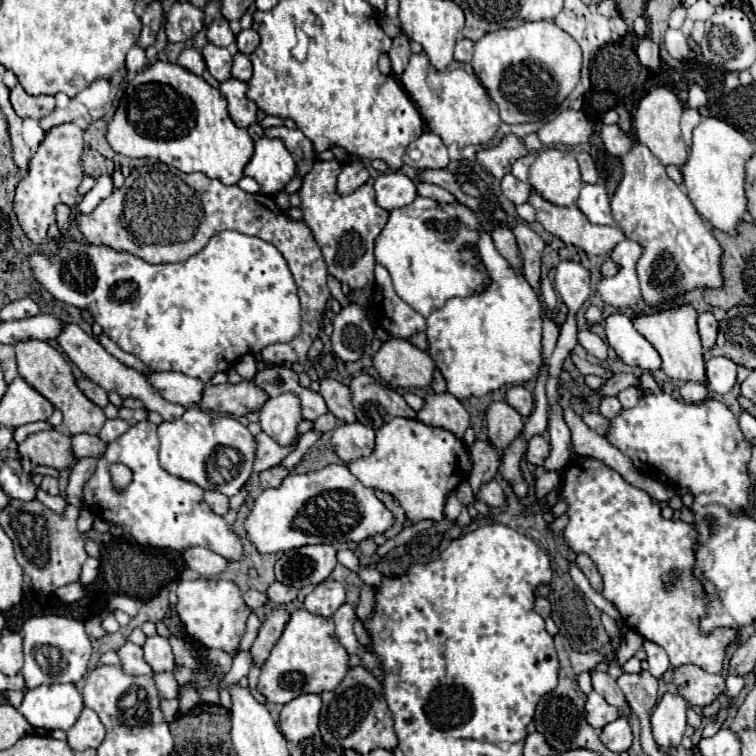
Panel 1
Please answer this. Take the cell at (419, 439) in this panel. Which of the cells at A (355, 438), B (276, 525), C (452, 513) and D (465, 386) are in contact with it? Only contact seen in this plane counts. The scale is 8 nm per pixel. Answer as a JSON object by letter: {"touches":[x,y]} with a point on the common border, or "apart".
{"A":{"touches":[369,453]},"B":{"touches":[358,478]},"C":{"touches":[445,504]},"D":"apart"}

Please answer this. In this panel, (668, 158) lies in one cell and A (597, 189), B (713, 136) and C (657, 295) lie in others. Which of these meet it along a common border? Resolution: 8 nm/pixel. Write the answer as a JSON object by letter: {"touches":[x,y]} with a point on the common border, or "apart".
{"A":"apart","B":{"touches":[686,160]},"C":{"touches":[651,152]}}

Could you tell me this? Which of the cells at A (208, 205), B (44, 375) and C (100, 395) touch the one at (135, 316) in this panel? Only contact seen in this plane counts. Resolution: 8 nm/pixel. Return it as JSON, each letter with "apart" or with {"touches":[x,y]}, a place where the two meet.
{"A":{"touches":[203,247]},"B":"apart","C":"apart"}

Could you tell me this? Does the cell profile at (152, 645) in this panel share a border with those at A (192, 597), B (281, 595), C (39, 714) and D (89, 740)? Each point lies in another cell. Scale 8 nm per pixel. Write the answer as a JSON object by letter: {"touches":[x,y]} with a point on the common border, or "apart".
{"A":"apart","B":"apart","C":"apart","D":"apart"}

